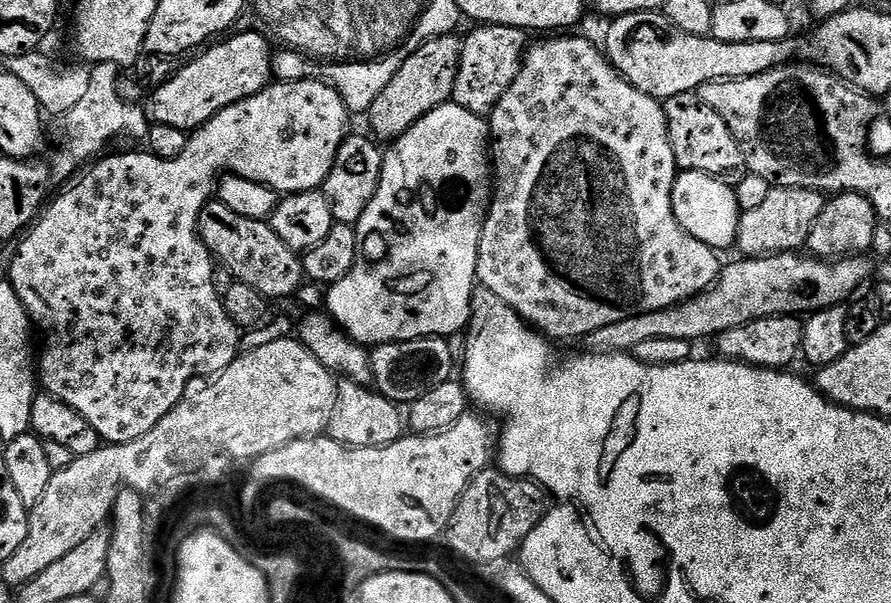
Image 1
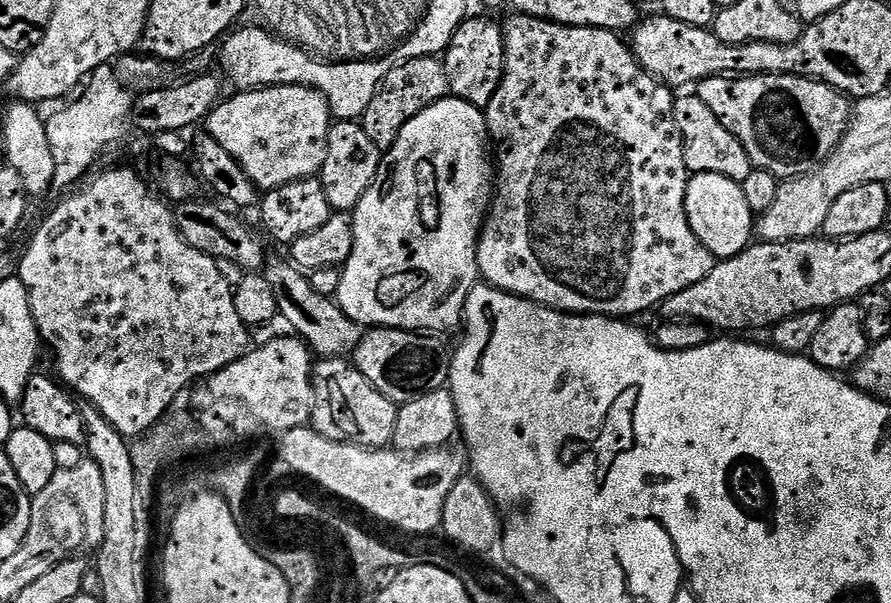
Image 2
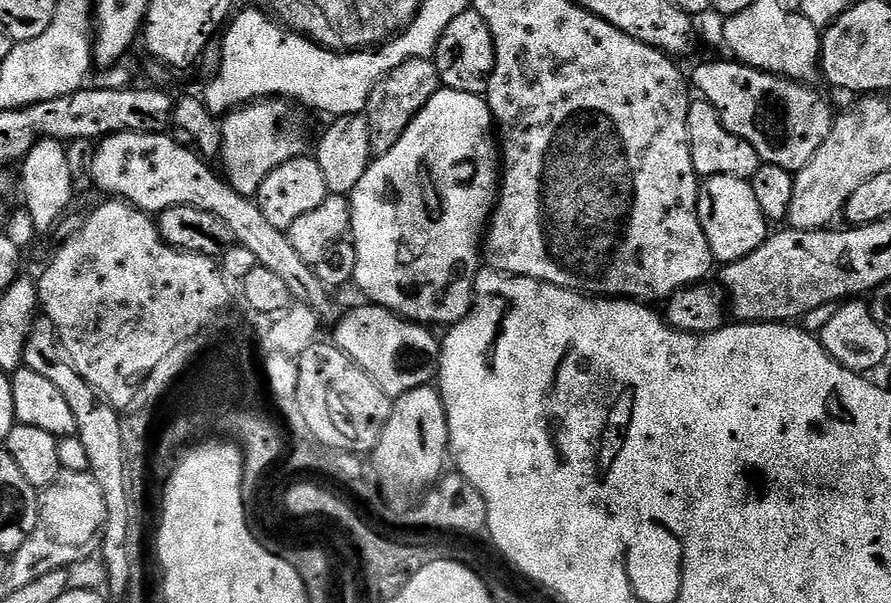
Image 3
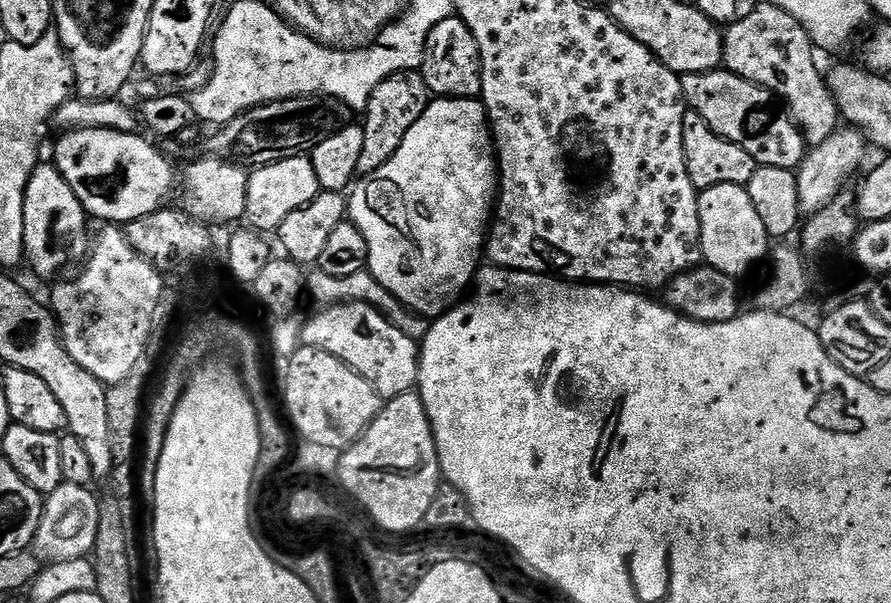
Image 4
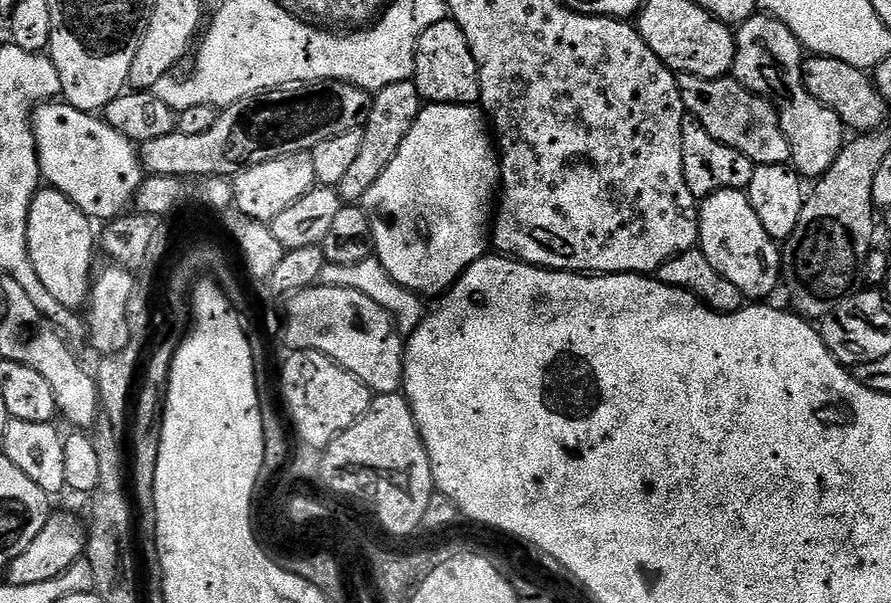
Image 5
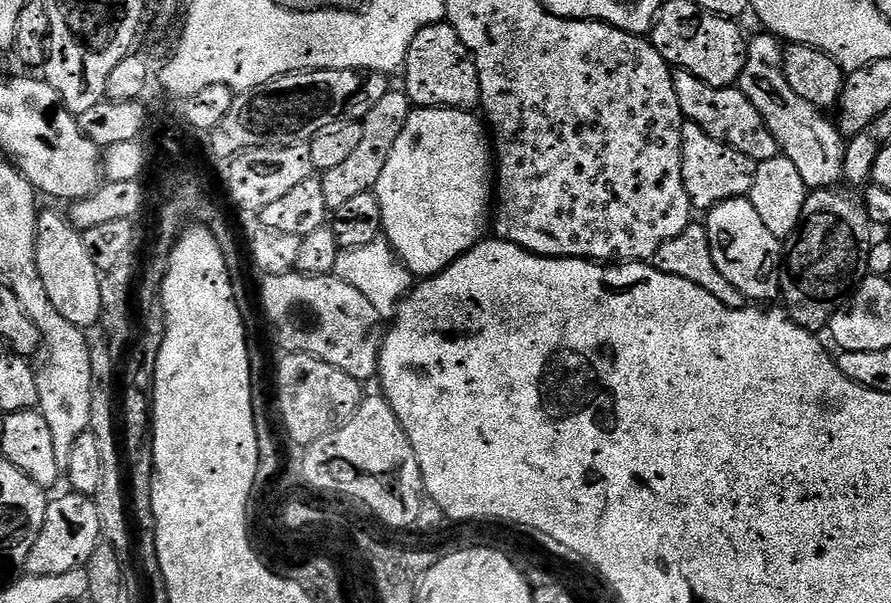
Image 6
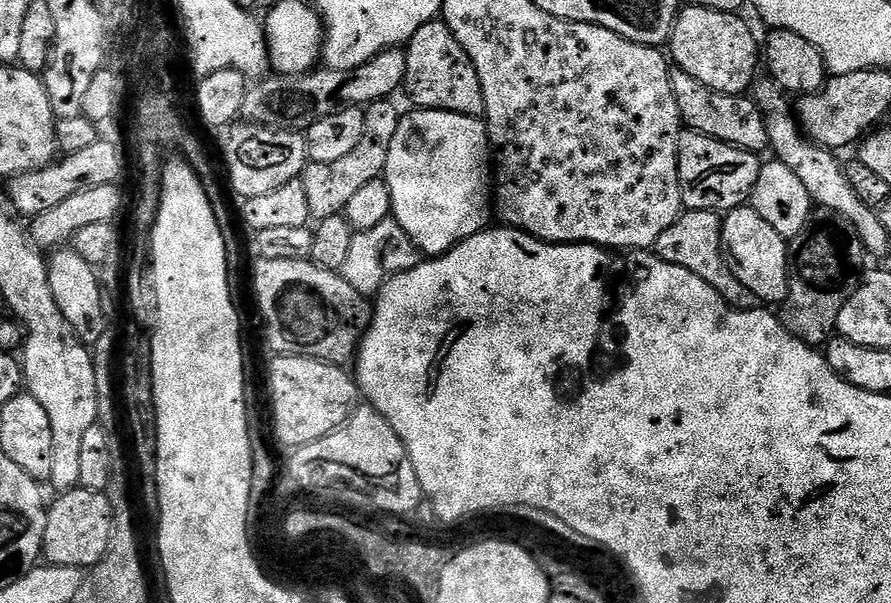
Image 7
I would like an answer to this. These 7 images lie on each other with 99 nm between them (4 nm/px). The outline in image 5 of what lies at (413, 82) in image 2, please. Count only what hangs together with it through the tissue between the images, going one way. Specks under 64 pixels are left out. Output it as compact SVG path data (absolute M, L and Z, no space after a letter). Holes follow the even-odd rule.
M412 80L394 82L373 95L372 109L368 111L368 118L362 125L362 150L358 150L354 163L338 186L341 201L363 201L366 190L370 190L370 186L374 186L374 182L382 178L382 170L386 170L386 166L390 166L390 162L398 154L398 146L402 146L406 134L410 134L421 107L420 91Z

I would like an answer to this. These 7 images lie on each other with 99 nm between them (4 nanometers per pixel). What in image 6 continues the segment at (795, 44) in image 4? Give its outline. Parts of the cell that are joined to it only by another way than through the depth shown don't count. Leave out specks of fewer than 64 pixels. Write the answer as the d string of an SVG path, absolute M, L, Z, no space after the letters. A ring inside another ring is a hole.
M771 34L751 37L748 40L748 57L746 66L742 70L738 87L750 102L754 102L754 110L762 114L770 134L774 134L774 142L778 142L780 155L790 158L794 162L798 174L802 177L802 182L810 189L834 188L844 180L844 149L846 147L846 137L835 123L827 120L825 113L821 109L815 108L806 98L801 98L796 91L790 87L790 82L786 82L784 73L784 48L781 41Z

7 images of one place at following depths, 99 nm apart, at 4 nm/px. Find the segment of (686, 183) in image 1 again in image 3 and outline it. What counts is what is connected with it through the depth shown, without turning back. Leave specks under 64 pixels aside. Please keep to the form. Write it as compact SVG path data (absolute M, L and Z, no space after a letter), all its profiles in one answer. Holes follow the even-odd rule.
M729 176L707 177L700 184L696 213L712 251L712 259L721 265L732 264L746 258L746 254L754 254L754 250L758 250L770 235L769 221L764 219L753 196L752 185L747 180Z

